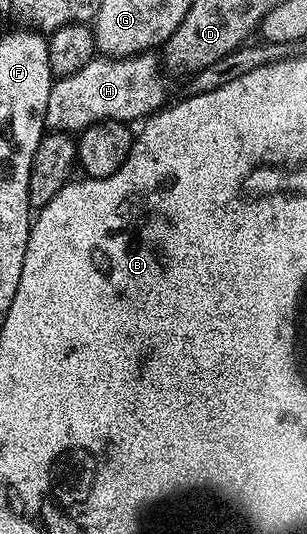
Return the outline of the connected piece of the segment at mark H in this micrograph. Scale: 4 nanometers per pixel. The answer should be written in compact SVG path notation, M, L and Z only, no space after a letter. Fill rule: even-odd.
M142 53L139 55L125 55L121 59L112 57L94 57L79 73L60 76L51 89L51 97L47 97L47 113L45 126L54 132L80 133L85 128L104 119L114 119L120 123L132 124L133 119L144 120L166 106L165 79L166 72L163 63L156 54Z

